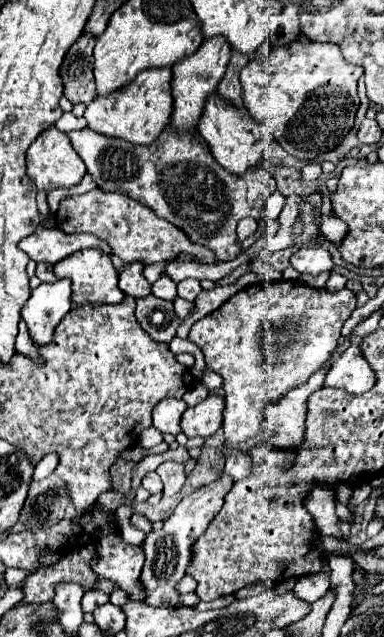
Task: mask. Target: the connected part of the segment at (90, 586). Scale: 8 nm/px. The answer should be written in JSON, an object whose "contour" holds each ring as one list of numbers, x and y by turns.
{"contour":[[94,544,68,552,60,562,40,568,22,580,24,598,20,604,52,604,56,588,60,584,80,584,86,592,98,588,98,576,90,562,96,556]]}

